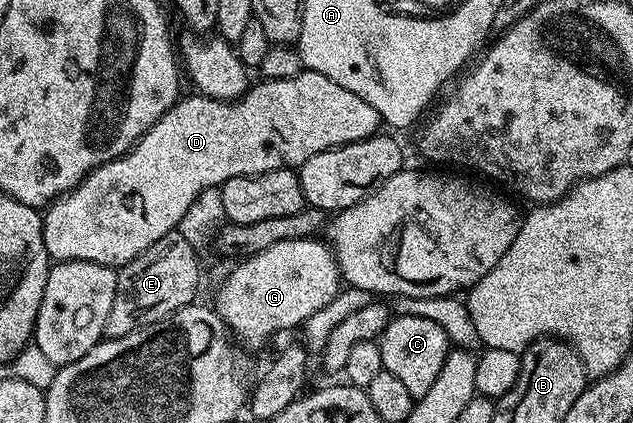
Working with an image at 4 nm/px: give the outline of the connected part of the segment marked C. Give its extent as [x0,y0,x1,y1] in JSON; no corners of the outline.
[379,312,451,399]

